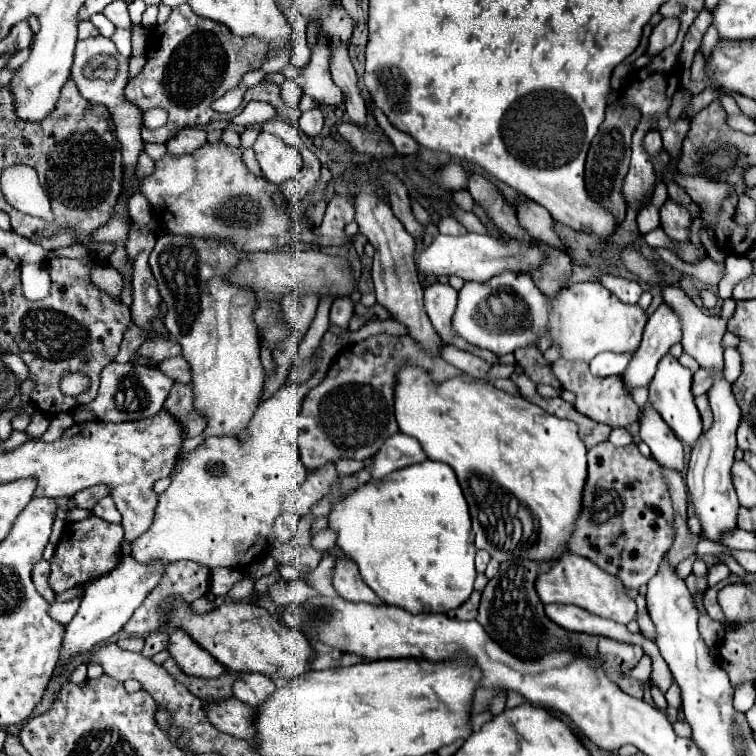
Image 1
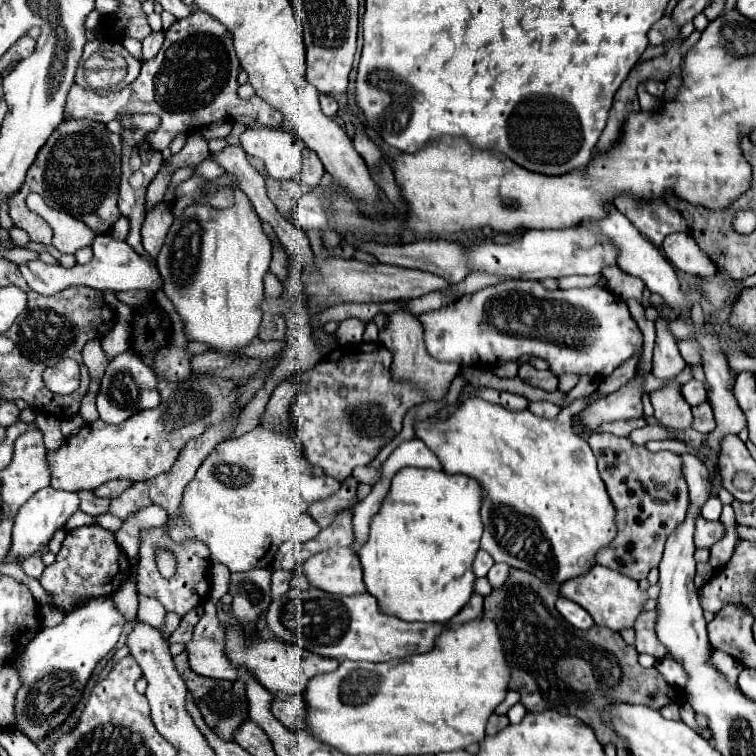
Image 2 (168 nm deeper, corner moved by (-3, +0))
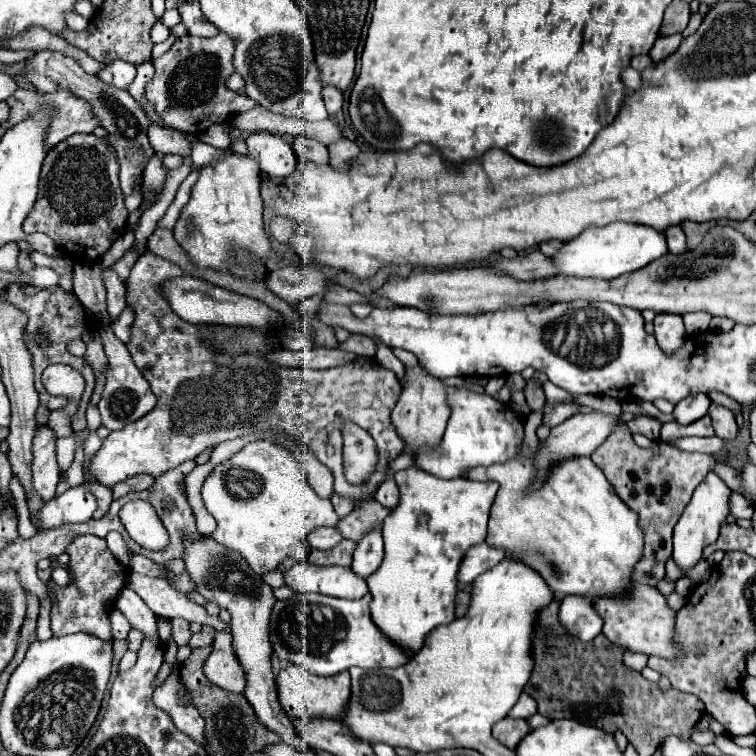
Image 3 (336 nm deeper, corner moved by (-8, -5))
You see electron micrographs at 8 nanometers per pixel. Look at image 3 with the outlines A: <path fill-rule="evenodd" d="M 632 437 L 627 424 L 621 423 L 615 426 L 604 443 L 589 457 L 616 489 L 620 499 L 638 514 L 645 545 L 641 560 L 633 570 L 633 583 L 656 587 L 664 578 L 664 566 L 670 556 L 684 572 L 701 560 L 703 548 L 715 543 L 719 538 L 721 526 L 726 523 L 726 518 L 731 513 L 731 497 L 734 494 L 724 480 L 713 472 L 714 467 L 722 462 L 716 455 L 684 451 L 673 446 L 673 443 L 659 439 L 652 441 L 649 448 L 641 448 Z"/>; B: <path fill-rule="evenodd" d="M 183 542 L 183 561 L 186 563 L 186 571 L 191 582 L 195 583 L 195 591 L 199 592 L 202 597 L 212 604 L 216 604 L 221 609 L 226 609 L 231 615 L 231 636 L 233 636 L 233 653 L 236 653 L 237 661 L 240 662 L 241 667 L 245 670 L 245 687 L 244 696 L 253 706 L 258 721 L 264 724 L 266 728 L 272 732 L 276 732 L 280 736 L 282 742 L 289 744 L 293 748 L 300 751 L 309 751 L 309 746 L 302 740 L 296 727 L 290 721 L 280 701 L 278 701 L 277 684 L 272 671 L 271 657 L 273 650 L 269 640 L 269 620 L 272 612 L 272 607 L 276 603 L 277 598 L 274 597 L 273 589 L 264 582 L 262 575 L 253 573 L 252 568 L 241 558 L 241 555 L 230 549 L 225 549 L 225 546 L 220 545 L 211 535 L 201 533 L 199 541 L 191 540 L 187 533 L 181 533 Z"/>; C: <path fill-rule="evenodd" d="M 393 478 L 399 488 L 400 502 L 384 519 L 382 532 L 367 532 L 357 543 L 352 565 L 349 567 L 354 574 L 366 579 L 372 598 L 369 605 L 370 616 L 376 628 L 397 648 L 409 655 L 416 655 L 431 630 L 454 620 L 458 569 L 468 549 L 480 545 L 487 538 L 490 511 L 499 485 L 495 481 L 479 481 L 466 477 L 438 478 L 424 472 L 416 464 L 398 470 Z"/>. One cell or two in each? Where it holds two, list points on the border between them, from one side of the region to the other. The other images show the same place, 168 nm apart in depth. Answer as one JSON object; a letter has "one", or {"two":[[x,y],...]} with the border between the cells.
{"A":{"two":[[712,472],[695,488],[672,530],[671,556]]},"B":"one","C":{"two":[[382,532],[384,548],[382,561],[379,568],[366,579]]}}

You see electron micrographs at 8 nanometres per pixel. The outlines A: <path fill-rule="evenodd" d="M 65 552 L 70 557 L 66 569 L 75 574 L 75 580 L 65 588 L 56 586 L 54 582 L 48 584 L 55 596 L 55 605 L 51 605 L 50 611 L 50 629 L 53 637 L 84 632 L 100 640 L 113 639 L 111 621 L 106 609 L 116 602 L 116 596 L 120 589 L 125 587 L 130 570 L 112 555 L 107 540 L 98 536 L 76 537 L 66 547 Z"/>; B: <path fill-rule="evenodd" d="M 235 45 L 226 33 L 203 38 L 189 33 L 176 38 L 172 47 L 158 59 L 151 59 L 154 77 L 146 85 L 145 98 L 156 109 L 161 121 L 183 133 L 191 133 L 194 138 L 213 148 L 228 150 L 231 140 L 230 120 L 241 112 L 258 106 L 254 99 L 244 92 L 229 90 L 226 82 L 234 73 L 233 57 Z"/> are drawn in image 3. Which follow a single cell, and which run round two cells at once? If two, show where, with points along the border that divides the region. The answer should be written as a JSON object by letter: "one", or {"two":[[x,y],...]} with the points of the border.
{"A":"one","B":{"two":[[229,122],[210,125],[198,138]]}}

